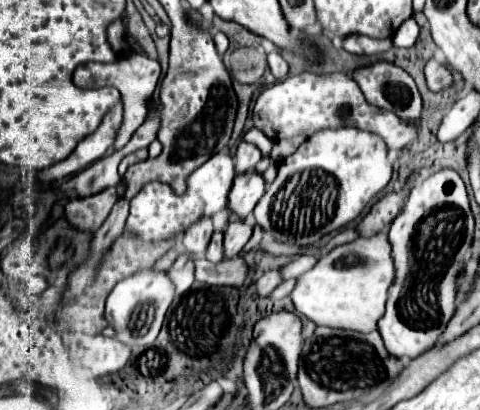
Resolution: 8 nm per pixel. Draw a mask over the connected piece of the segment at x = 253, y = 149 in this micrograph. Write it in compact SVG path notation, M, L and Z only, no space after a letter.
M241 141L239 147L237 147L237 155L235 155L235 169L239 173L245 173L245 171L251 171L255 169L255 165L261 161L261 151L257 149L257 145L253 143L247 143L247 141Z

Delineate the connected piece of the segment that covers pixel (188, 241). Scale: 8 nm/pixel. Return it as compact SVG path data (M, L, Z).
M201 219L195 225L191 225L191 229L187 229L187 233L183 235L185 251L195 257L203 257L203 253L207 251L207 241L211 241L213 231L215 229L211 225L211 219Z

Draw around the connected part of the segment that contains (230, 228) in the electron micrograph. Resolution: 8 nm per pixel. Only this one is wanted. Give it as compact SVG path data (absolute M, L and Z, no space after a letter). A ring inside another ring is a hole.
M243 219L231 221L225 229L225 259L237 257L243 249L243 245L251 239L253 233L253 223L247 223Z

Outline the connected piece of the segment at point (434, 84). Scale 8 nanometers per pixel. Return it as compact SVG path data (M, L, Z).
M429 59L425 65L425 79L431 91L443 91L455 83L455 71L451 71L447 65Z

